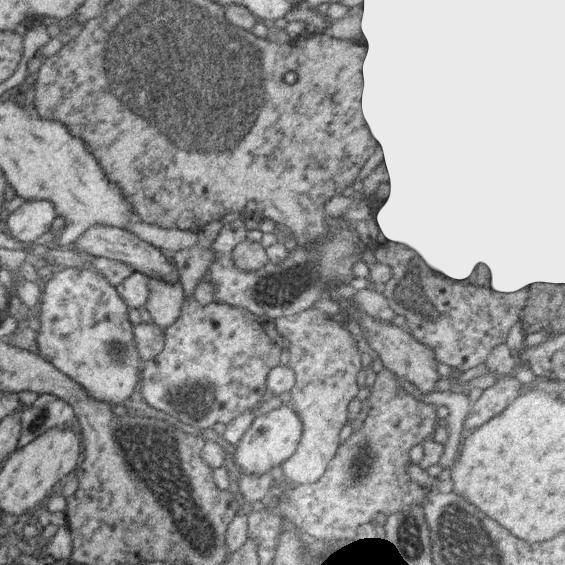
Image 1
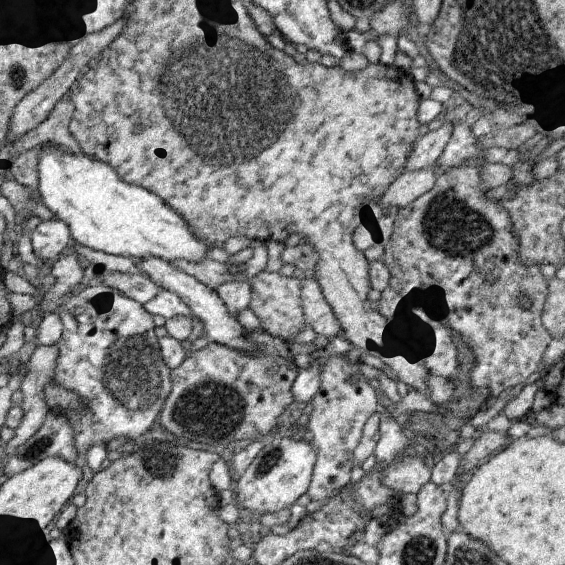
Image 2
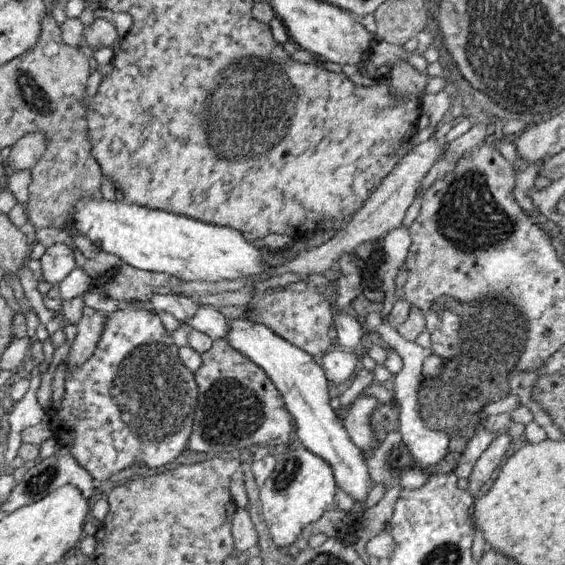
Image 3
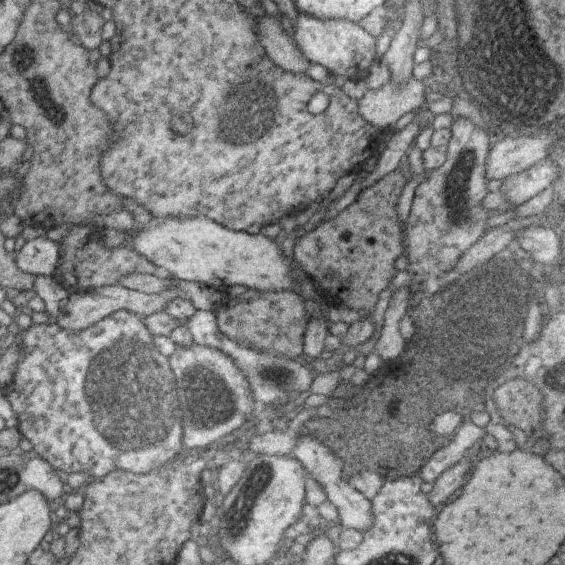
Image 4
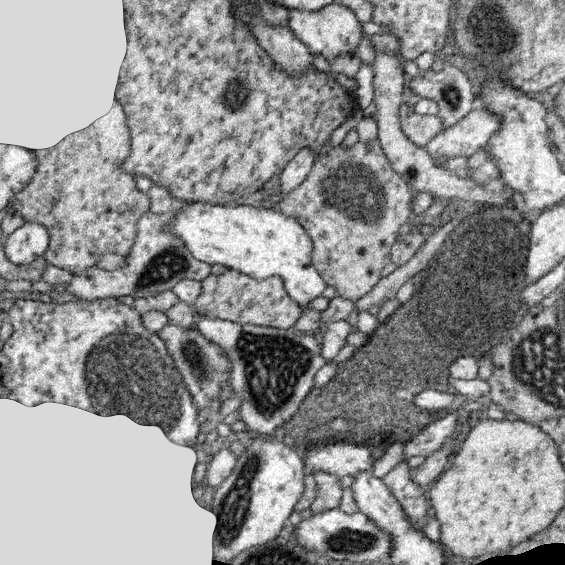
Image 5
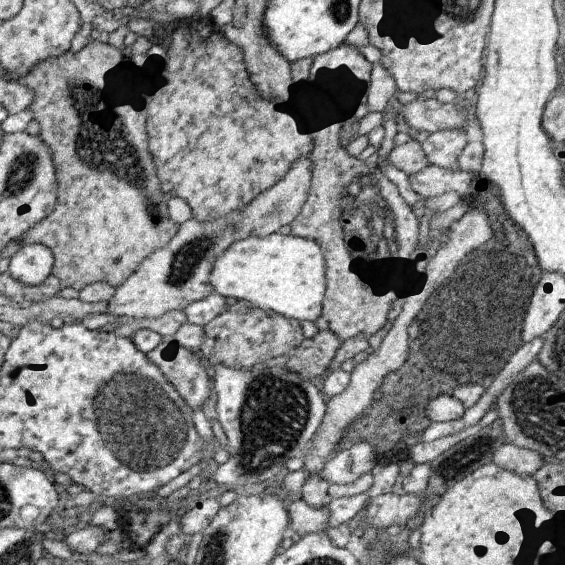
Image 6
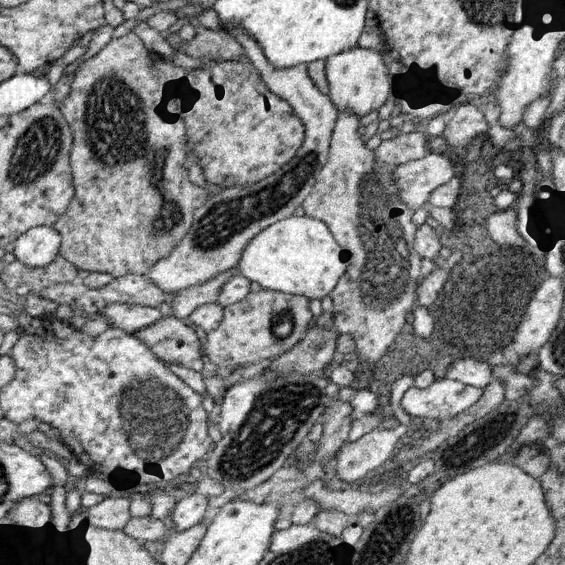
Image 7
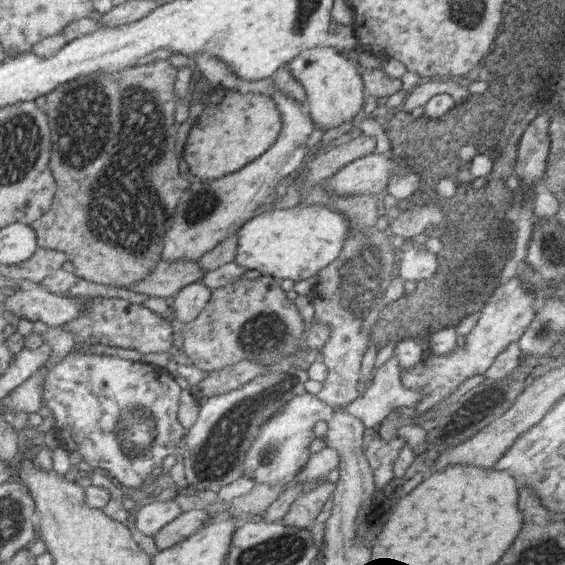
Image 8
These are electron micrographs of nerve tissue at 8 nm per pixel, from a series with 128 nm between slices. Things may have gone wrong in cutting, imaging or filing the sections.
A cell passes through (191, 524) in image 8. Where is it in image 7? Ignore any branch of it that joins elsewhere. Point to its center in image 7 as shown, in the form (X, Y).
(175, 552)

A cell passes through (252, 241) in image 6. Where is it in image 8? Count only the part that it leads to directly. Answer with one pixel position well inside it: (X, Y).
(292, 244)

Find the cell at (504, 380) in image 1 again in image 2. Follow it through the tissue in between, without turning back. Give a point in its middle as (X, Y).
(489, 443)

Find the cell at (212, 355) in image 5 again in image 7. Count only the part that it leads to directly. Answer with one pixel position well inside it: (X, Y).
(172, 340)

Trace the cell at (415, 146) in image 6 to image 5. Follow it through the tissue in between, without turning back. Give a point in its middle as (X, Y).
(419, 129)

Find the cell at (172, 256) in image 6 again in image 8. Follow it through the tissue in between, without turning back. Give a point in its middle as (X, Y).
(209, 211)

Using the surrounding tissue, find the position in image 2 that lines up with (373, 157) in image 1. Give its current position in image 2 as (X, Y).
(398, 182)

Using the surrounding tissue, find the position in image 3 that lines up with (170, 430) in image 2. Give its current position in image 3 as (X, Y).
(194, 438)

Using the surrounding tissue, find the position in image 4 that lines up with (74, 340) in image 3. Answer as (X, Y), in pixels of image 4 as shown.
(55, 327)

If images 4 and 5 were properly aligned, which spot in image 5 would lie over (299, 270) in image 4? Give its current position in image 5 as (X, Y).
(292, 242)

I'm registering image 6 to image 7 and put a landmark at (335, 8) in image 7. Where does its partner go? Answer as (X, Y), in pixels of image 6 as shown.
(318, 22)

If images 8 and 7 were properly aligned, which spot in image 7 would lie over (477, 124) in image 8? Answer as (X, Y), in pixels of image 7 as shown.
(501, 137)

